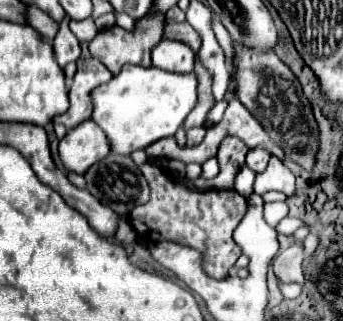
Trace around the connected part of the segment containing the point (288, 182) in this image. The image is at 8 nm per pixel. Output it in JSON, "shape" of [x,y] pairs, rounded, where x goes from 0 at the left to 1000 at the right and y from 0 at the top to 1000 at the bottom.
{"shape":[[[799,486],[784,498],[778,526],[767,539],[755,539],[743,558],[743,601],[749,607],[802,589],[802,595],[825,595],[837,614],[848,614],[854,583],[860,583],[854,539]]]}

